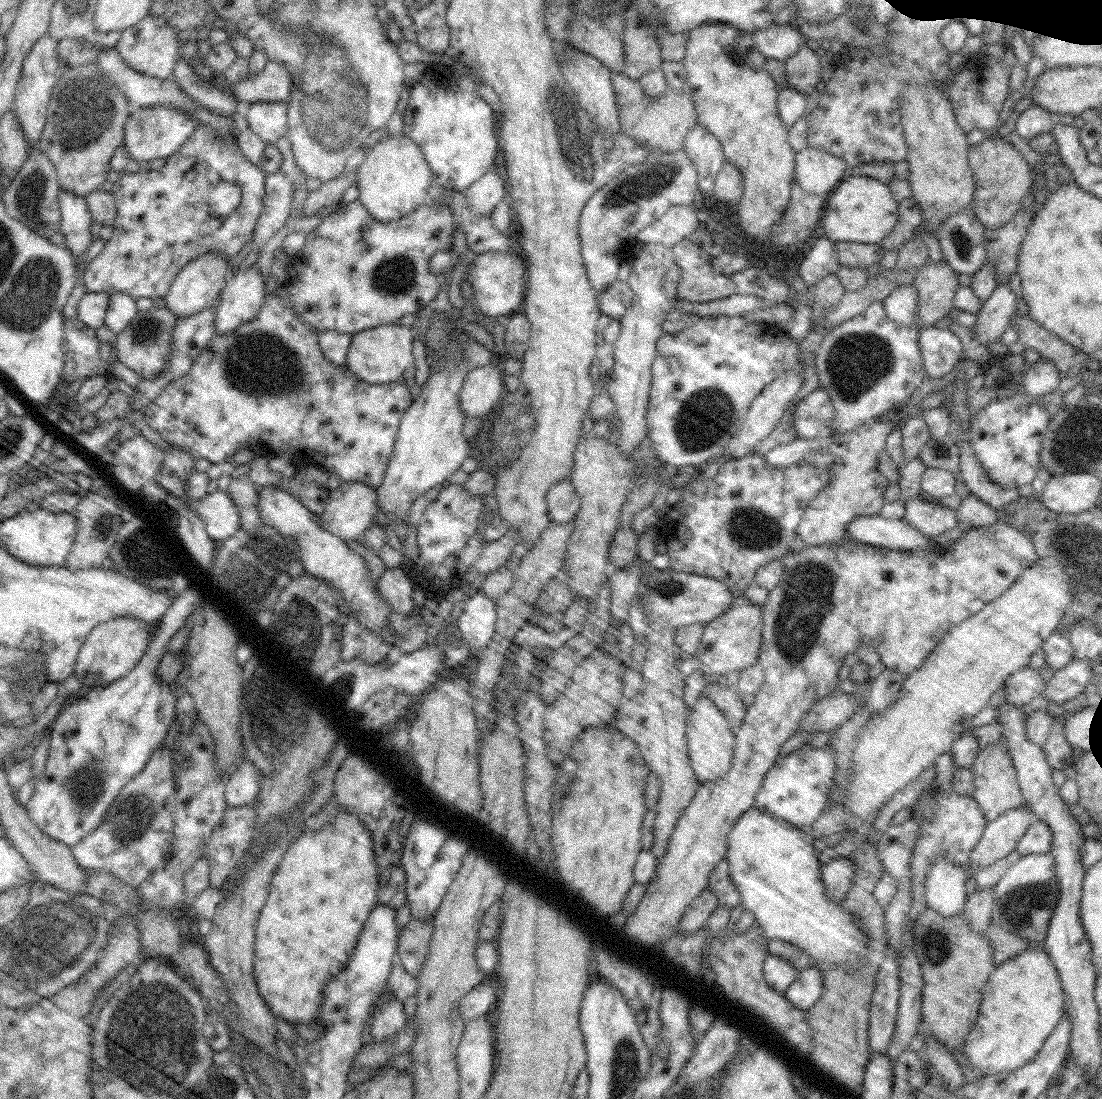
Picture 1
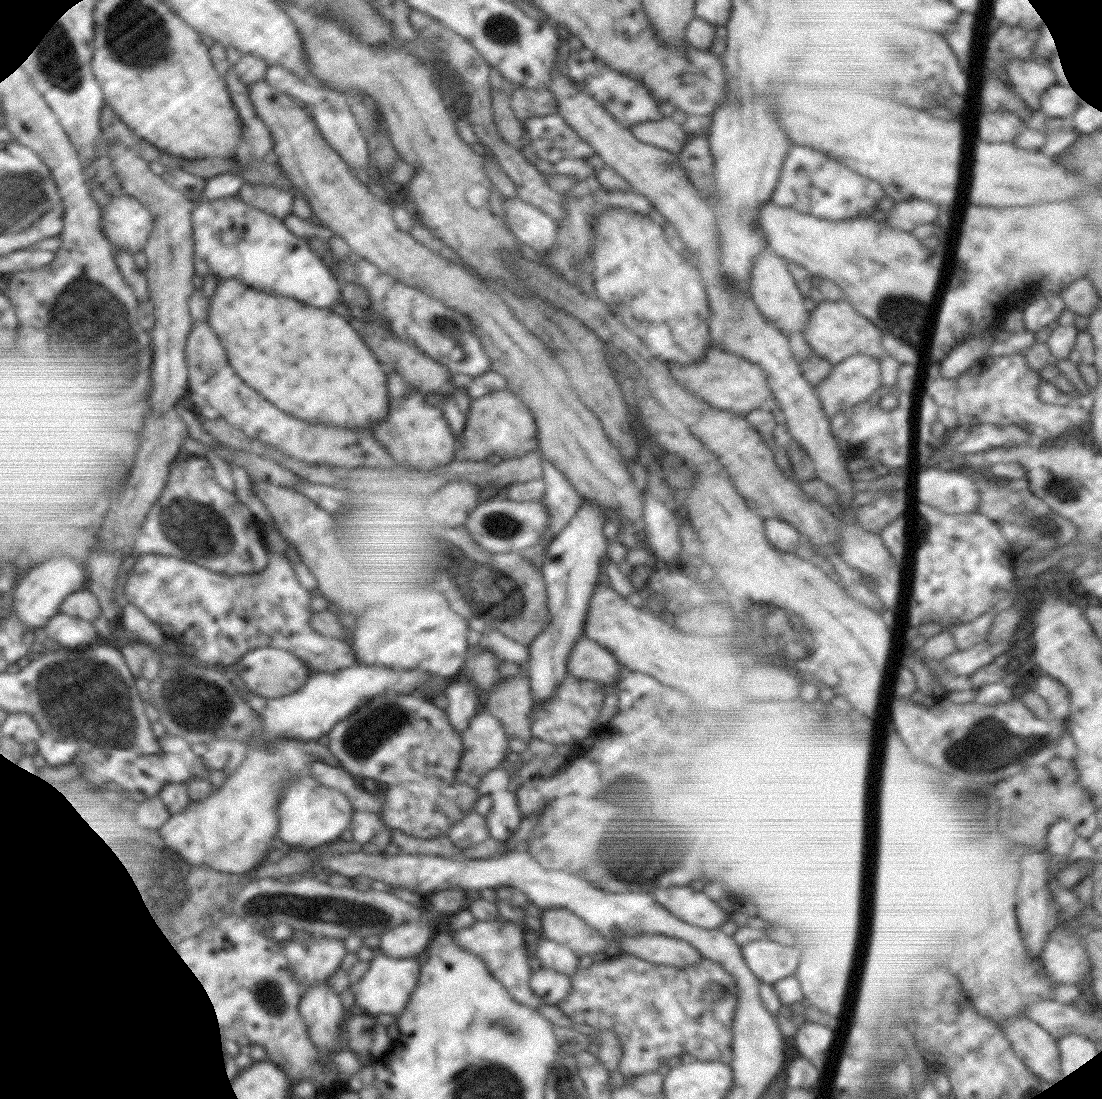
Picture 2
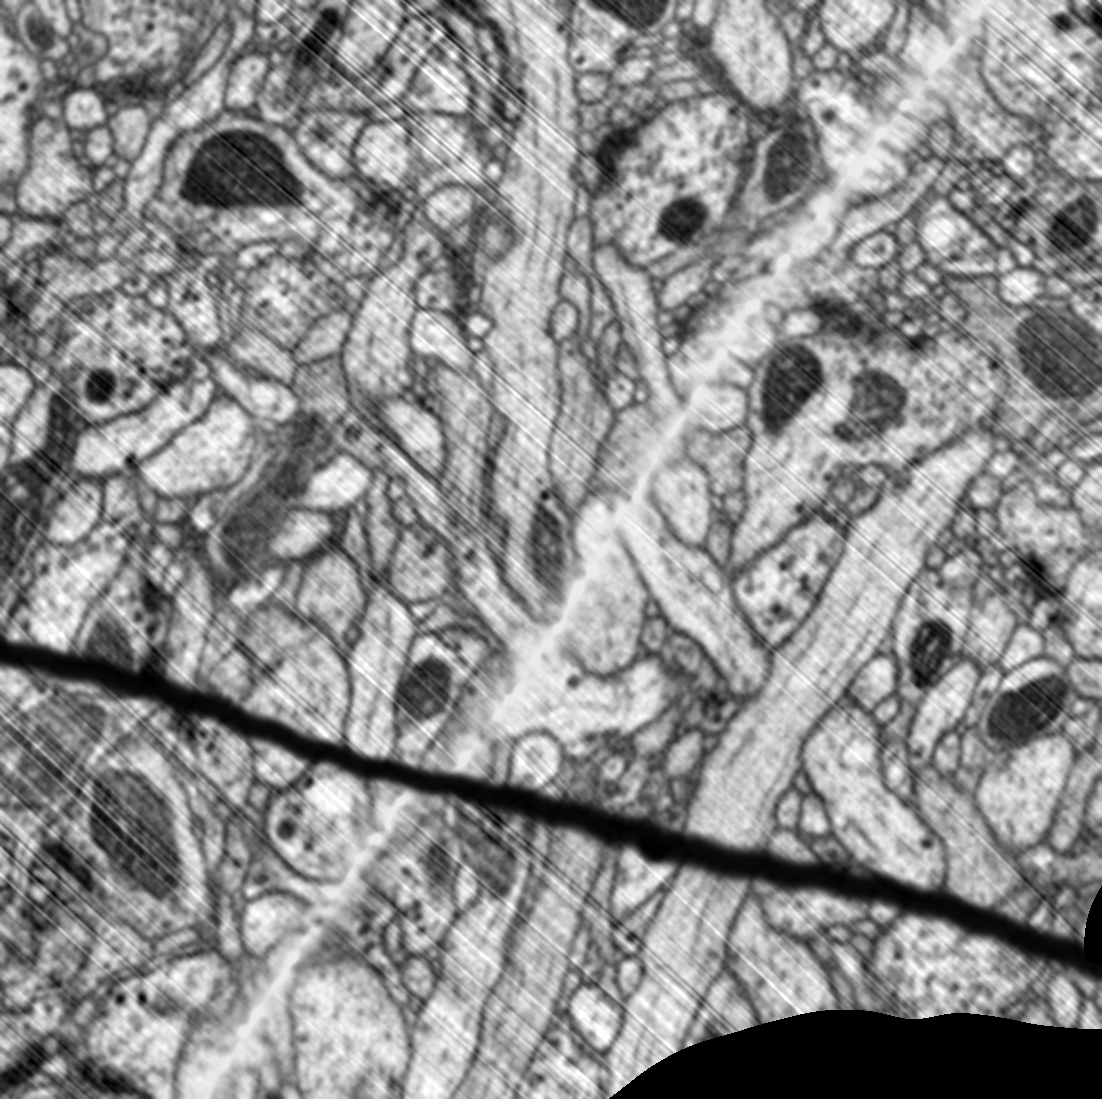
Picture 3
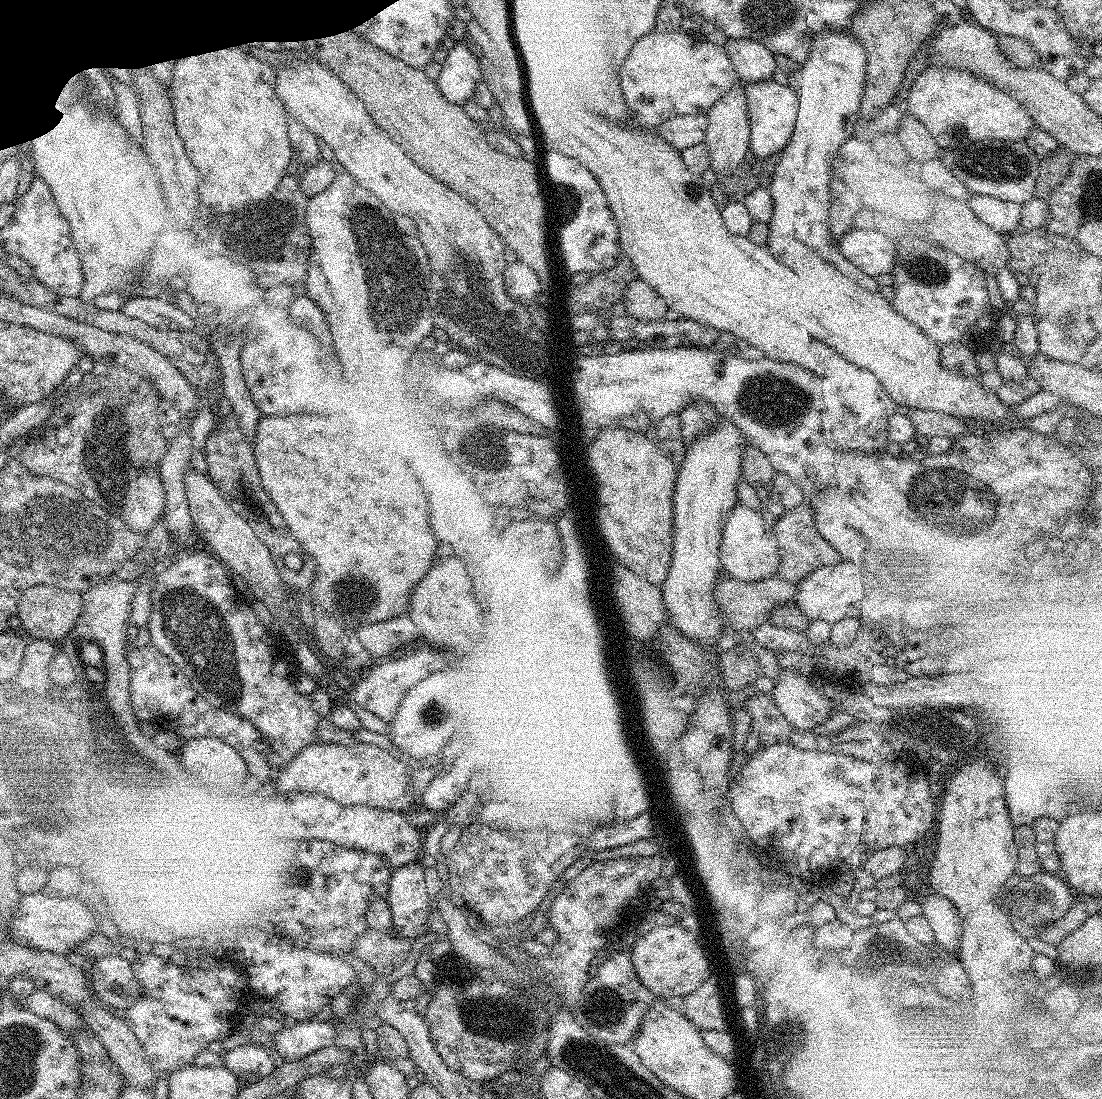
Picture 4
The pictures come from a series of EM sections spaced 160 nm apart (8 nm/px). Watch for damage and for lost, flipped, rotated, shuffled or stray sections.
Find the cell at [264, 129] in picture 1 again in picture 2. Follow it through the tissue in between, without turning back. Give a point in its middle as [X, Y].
[813, 1038]

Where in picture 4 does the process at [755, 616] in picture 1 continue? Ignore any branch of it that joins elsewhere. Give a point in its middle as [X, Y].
[803, 550]

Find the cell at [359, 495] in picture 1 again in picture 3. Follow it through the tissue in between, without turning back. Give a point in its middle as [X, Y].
[328, 336]

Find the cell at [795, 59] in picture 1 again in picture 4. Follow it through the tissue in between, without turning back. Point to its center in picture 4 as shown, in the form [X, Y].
[1099, 1020]

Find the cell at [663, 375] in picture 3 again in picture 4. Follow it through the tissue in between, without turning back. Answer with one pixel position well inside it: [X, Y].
[771, 727]

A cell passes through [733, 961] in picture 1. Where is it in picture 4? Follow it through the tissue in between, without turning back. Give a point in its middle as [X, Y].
[726, 137]

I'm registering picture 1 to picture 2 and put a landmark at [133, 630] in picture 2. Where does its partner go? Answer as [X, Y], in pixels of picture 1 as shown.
[16, 775]

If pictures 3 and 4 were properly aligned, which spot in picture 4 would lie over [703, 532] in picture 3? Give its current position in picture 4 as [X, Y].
[752, 495]

